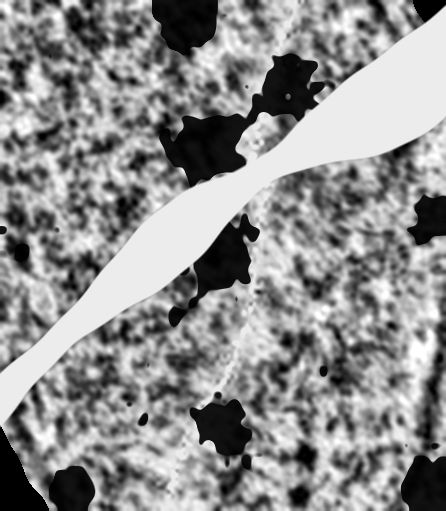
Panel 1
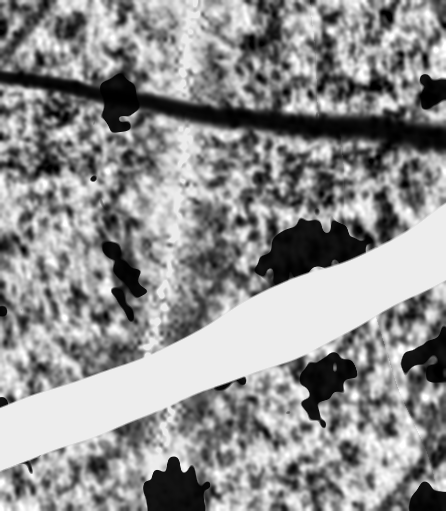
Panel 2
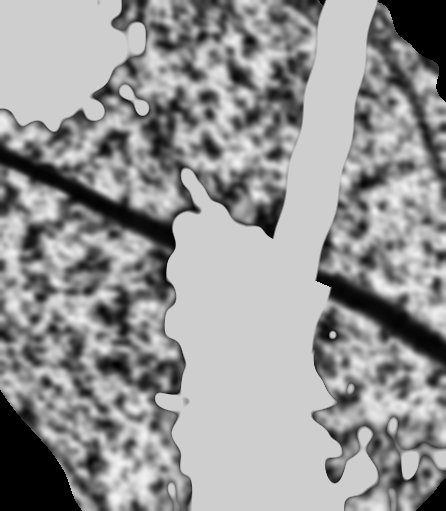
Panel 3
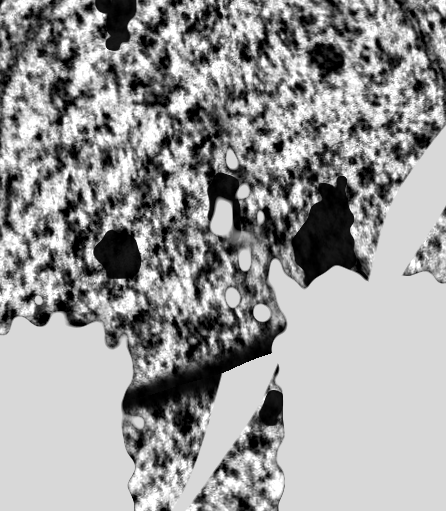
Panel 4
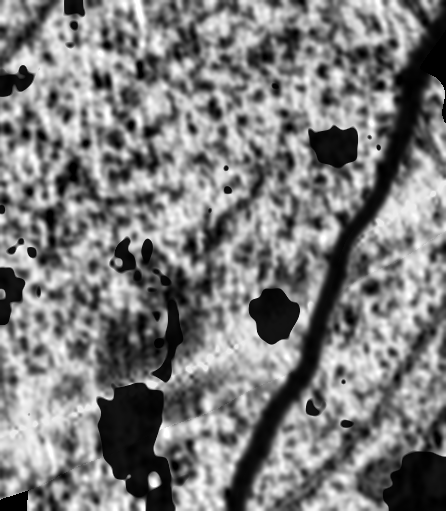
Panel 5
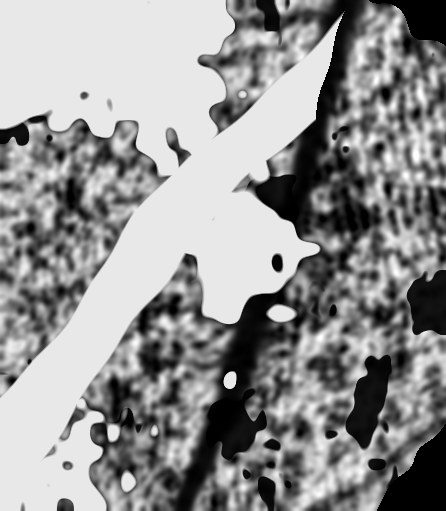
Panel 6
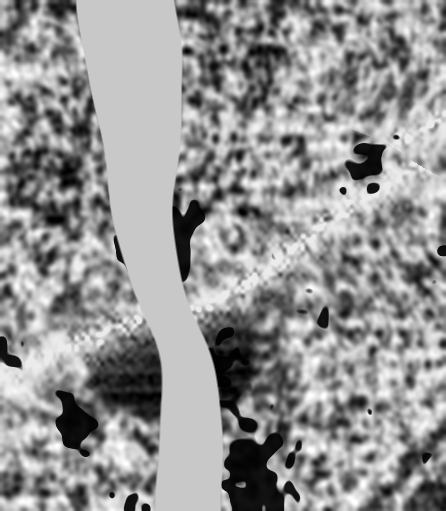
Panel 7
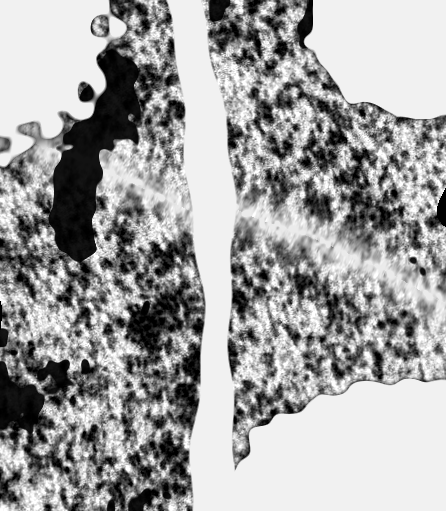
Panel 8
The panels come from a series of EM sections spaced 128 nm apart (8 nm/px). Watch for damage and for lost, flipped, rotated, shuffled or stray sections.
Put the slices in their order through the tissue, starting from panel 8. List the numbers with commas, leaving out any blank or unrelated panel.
8, 6, 2, 7, 5, 3, 1, 4

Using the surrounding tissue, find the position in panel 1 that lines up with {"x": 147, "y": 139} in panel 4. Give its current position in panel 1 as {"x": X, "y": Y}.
{"x": 92, "y": 170}

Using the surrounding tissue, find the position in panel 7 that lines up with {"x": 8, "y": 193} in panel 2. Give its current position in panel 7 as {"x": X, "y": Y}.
{"x": 0, "y": 249}

